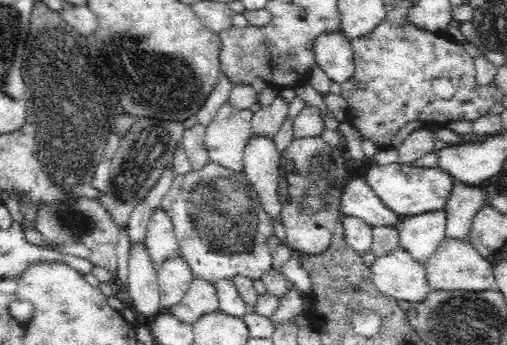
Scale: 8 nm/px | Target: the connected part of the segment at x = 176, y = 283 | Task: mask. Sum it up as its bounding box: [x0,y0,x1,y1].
[156,256,193,310]

